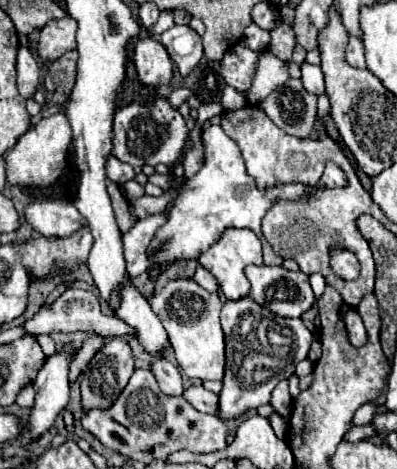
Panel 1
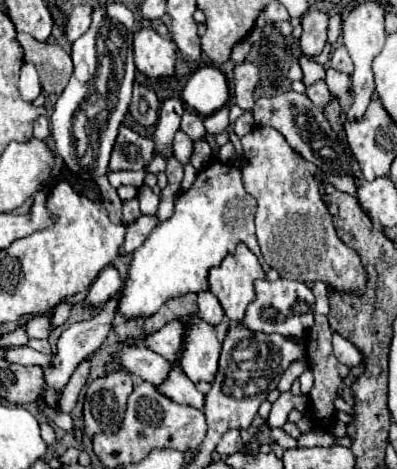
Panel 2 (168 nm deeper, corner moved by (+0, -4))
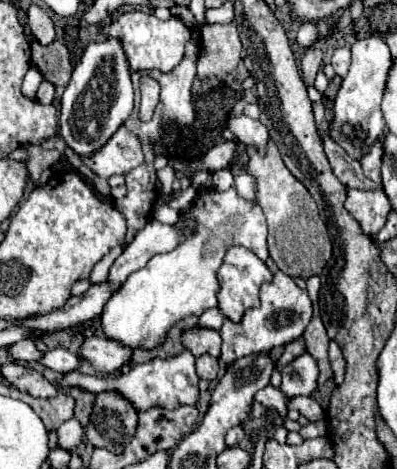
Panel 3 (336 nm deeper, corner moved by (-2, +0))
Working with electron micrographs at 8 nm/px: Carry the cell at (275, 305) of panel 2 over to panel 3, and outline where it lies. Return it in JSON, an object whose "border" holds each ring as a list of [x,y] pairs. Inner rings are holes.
{"border":[[[276,272],[274,280],[264,284],[260,290],[260,306],[246,310],[242,322],[236,326],[230,320],[224,320],[224,326],[220,330],[222,334],[222,362],[232,366],[236,360],[252,354],[264,354],[270,352],[274,346],[284,346],[296,338],[302,336],[304,328],[308,326],[312,318],[312,302],[306,294],[306,290],[300,290],[290,276],[284,272]]]}

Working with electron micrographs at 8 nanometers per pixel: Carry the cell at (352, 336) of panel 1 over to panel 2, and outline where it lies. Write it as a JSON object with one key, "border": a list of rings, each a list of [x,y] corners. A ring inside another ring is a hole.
{"border":[[[334,334],[334,354],[346,366],[358,366],[362,362],[360,350],[340,334]]]}

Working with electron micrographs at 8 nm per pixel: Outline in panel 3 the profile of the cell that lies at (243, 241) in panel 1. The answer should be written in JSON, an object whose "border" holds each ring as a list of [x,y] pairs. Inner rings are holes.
{"border":[[[234,246],[226,252],[224,256],[224,262],[218,270],[218,282],[220,282],[220,294],[218,294],[218,308],[222,310],[222,314],[226,318],[230,318],[232,322],[240,322],[242,320],[242,314],[248,310],[248,308],[254,308],[258,306],[258,292],[260,292],[260,286],[264,282],[270,282],[272,278],[272,272],[268,270],[268,266],[250,250],[242,248],[242,246]]]}

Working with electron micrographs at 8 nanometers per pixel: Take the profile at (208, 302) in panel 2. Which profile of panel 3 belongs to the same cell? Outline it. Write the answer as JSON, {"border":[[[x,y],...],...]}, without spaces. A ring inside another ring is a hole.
{"border":[[[210,308],[198,318],[198,326],[200,328],[210,328],[210,330],[220,330],[222,322],[224,322],[224,314],[218,308]]]}

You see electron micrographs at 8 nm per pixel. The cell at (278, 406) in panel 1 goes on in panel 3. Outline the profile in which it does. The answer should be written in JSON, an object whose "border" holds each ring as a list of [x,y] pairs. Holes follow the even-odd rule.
{"border":[[[302,336],[296,338],[296,340],[292,340],[292,342],[288,342],[286,348],[284,348],[284,354],[282,354],[280,360],[278,360],[278,368],[282,368],[284,364],[292,362],[292,360],[294,360],[296,356],[300,356],[304,350],[306,350],[306,348],[304,348],[304,342],[302,342]]]}

